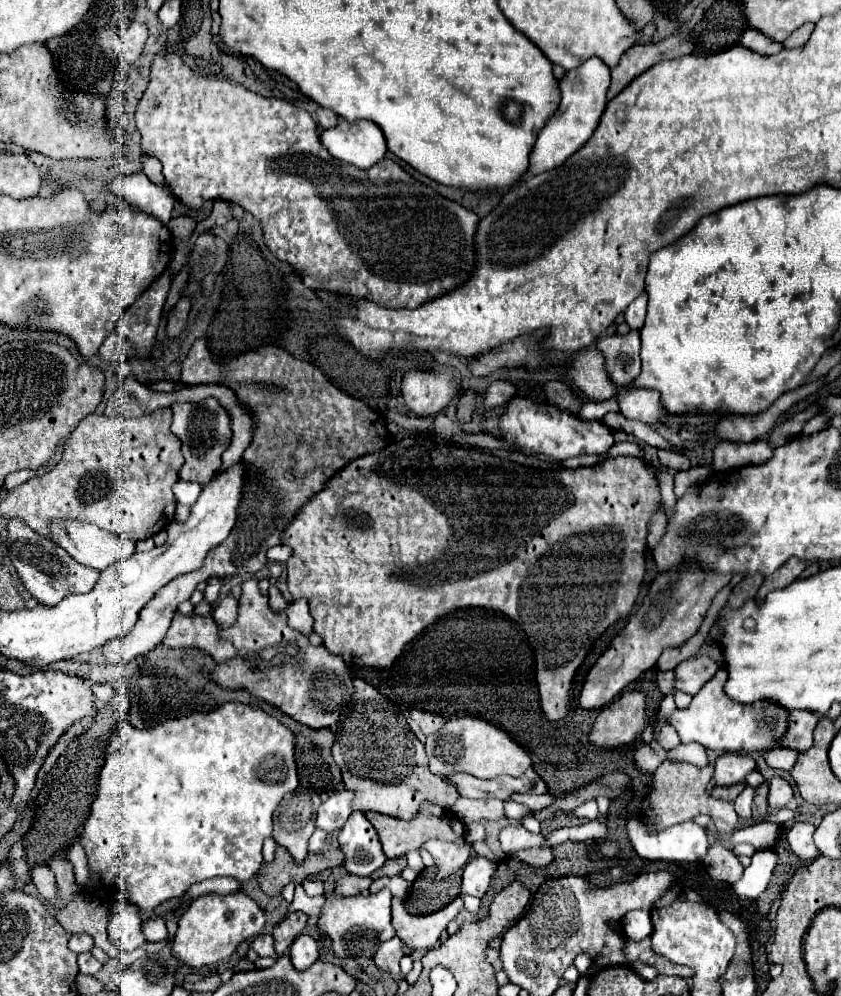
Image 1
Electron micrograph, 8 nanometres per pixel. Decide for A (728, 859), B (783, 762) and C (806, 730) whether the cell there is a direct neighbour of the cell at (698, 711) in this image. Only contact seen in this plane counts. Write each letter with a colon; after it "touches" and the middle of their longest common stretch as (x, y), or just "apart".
A: apart
B: touches (768, 748)
C: touches (784, 731)

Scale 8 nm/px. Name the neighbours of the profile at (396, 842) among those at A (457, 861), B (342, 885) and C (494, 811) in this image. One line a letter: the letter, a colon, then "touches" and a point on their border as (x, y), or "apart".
A: touches (442, 840)
B: apart
C: touches (456, 817)

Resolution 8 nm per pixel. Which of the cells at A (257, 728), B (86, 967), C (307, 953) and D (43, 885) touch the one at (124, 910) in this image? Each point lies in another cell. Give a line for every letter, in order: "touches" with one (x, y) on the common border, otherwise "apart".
A: touches (126, 902)
B: apart
C: apart
D: apart

